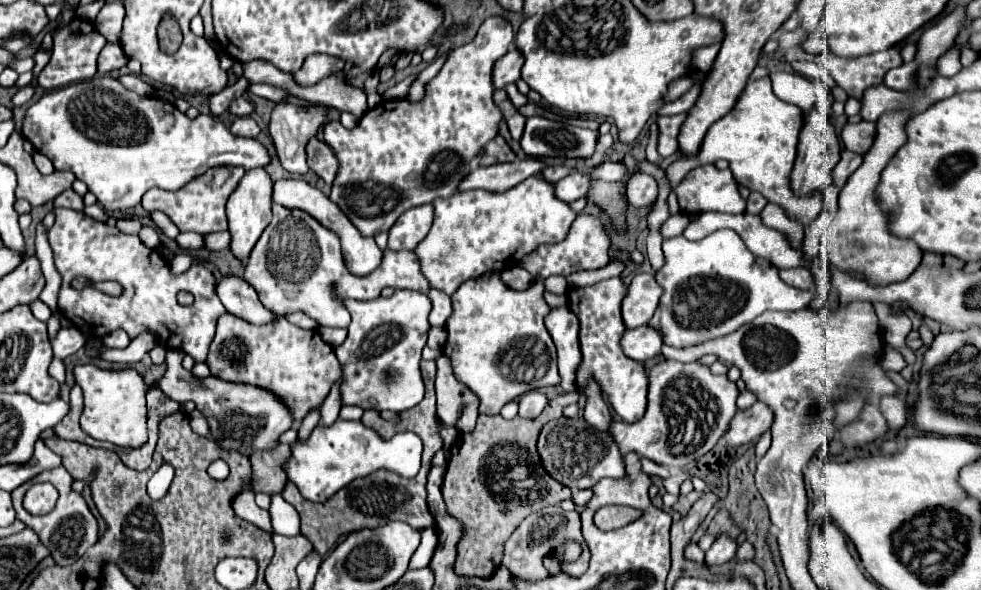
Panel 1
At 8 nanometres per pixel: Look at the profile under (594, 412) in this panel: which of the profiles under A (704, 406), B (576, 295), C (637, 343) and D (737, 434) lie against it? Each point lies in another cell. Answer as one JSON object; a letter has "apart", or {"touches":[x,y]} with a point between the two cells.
{"A":{"touches":[609,428]},"B":{"touches":[599,390]},"C":"apart","D":"apart"}

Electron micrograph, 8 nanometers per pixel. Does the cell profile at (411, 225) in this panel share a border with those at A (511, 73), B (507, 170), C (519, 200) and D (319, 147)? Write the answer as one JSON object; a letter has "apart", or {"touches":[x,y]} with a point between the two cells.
{"A":"apart","B":"apart","C":{"touches":[430,227]},"D":"apart"}

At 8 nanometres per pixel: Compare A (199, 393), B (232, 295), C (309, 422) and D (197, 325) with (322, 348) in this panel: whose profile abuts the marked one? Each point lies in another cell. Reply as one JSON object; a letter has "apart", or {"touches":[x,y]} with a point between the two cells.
{"A":{"touches":[259,387]},"B":{"touches":[247,320]},"C":{"touches":[308,412]},"D":{"touches":[214,336]}}

